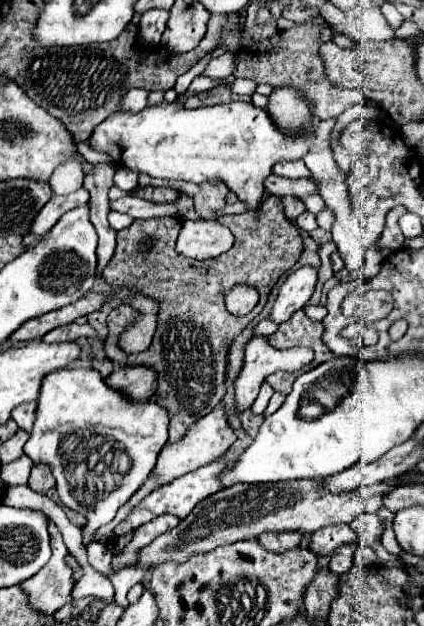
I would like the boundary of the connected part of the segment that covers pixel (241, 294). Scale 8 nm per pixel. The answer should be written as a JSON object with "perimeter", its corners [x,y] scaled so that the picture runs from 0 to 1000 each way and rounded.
{"perimeter":[[[580,454],[550,458],[531,470],[535,495],[554,505],[585,502],[608,484],[611,470]]]}

